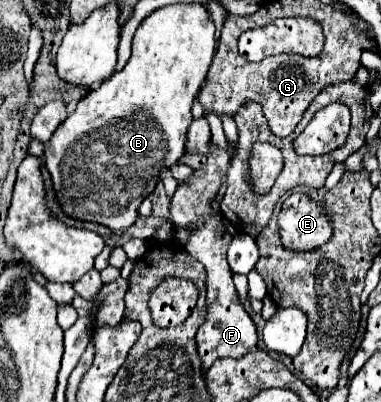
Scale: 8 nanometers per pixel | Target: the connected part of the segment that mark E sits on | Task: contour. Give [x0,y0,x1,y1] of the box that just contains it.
[278,194,332,252]

